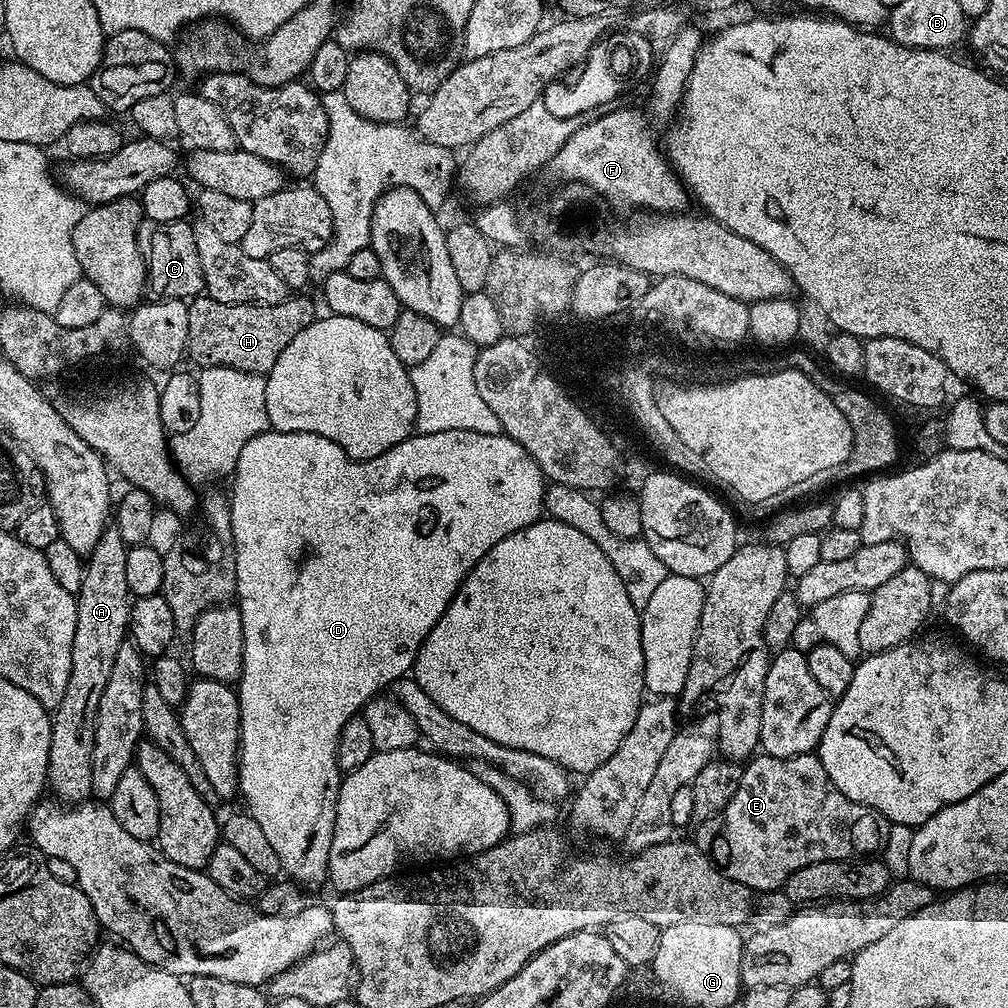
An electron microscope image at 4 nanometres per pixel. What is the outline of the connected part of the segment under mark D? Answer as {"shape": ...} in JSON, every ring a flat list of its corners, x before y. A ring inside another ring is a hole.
{"shape":[[269,430,250,438,246,446,242,446,242,454,238,454,236,471,230,477,232,483,232,492,230,491,230,503,232,506,232,537,236,547,236,562,238,565,238,575,236,577,236,594,235,599,238,601,238,607,242,614,242,634,245,642,242,646,242,670,238,681,238,695,240,698,240,742,238,745,238,792,248,805,246,811,248,815,262,826,267,840,274,845,274,850,278,850,280,867,295,883,301,886,308,884,324,884,328,878,328,863,330,862,330,842,334,842,334,822,336,821,336,799,340,793,340,781,342,773,340,764,336,761,338,754,338,742,346,722,354,718,363,709,364,705,374,696,379,696,385,690,391,689,392,683,401,680,403,676,409,675,413,671,416,655,430,630,442,618,446,606,454,598,456,591,460,589,460,584,470,574,470,570,482,557,492,549,495,544,502,542,510,534,530,526,534,521,541,519,544,512,544,489,546,487,546,477,538,462,530,458,530,454,521,444,514,442,514,438,503,434,478,434,478,430,438,430,438,434,426,434,425,432,413,434,407,440,398,442,386,454,382,454,373,460,352,460,344,453,342,446,330,442,330,438,322,438,318,434,306,434,305,432,277,432]]}

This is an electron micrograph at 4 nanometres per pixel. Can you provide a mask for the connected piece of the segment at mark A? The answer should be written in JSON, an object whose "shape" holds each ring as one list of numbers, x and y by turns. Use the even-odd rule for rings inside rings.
{"shape":[[115,526,105,528,102,538,98,538,98,546,94,546,86,558,82,586,75,593,78,622,74,626,74,650,70,654,70,682,66,682,66,694,62,694,62,702,58,702,51,713,48,759,47,787,51,795,64,806,85,803,92,796,90,765,94,759,94,726,98,718,98,702,102,698,102,690,106,690,106,681,110,679,110,669,114,667,118,646,122,646,128,636,128,615,132,609,132,600,126,586,126,554,129,547,126,542,122,542,122,534,118,534]]}

